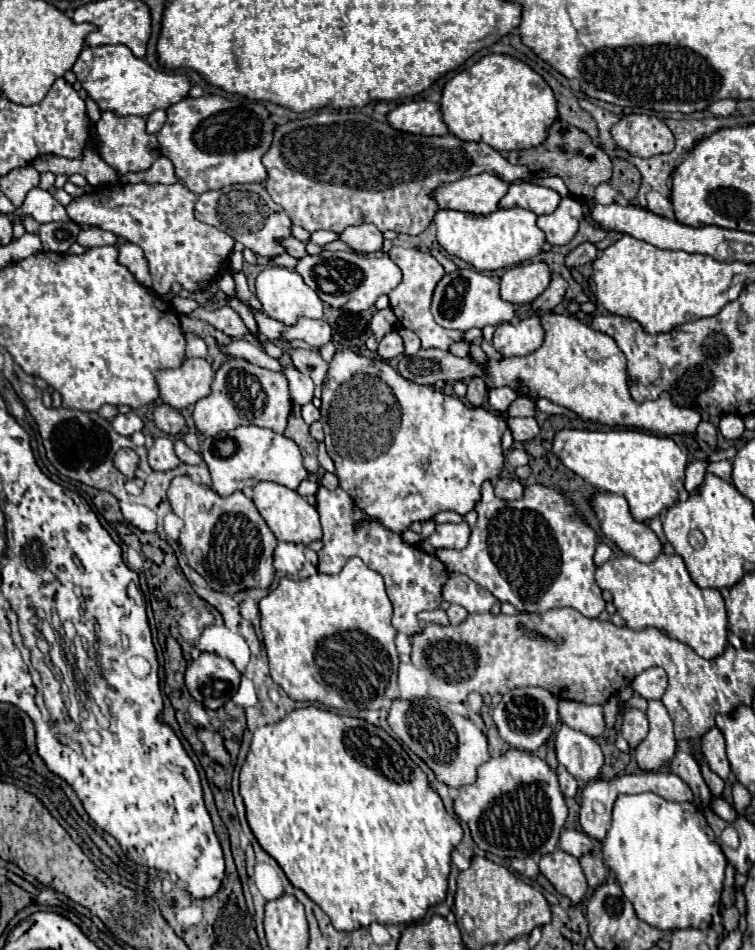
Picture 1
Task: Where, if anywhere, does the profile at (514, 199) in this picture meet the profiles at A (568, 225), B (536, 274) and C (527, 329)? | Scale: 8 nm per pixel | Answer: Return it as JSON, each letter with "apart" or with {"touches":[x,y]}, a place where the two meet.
{"A":{"touches":[552,211]},"B":"apart","C":"apart"}

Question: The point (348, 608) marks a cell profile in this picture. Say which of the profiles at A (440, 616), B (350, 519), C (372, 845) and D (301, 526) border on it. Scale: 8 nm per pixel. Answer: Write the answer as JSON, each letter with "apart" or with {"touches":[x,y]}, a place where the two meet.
{"A":"apart","B":{"touches":[376,572]},"C":{"touches":[332,709]},"D":"apart"}

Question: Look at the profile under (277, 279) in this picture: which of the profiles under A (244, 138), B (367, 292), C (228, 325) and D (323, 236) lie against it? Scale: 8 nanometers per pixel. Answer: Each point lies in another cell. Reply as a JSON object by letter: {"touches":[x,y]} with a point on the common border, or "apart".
{"A":"apart","B":{"touches":[309,286]},"C":"apart","D":"apart"}

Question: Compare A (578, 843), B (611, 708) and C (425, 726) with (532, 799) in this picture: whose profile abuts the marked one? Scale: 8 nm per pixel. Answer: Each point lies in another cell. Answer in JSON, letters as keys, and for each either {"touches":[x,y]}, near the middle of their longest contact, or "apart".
{"A":{"touches":[558,837]},"B":"apart","C":{"touches":[476,774]}}

